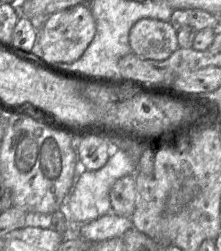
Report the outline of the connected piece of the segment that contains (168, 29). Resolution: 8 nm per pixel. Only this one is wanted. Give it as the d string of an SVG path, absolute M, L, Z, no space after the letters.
M143 18L130 29L129 45L137 56L162 61L179 47L177 32L170 22Z

